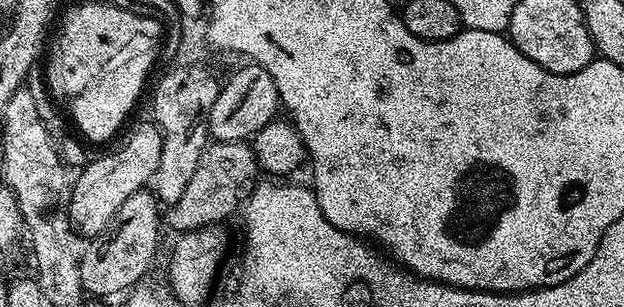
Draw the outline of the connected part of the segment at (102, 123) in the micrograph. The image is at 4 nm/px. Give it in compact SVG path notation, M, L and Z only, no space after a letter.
M155 49L140 51L139 54L132 55L130 59L125 59L125 63L117 63L106 69L96 81L89 83L89 87L85 87L85 91L70 98L69 121L77 130L80 138L88 142L89 140L107 141L126 123L127 116L134 111L135 104L138 103L139 96L143 93L143 84L146 83L147 76L150 75L151 68L155 65L155 57L157 61Z

